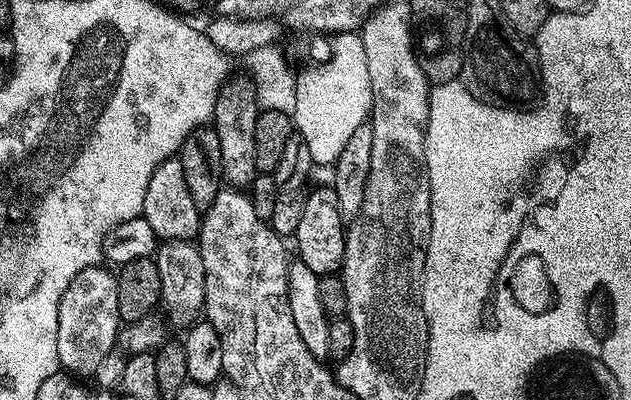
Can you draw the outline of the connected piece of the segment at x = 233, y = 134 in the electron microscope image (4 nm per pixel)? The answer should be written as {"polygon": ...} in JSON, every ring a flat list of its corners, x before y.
{"polygon":[[229,75,220,86,211,123,222,142,220,175,229,185,248,186,256,179,258,154,254,154,254,126,261,114,260,100,256,96,256,82,251,75]]}

